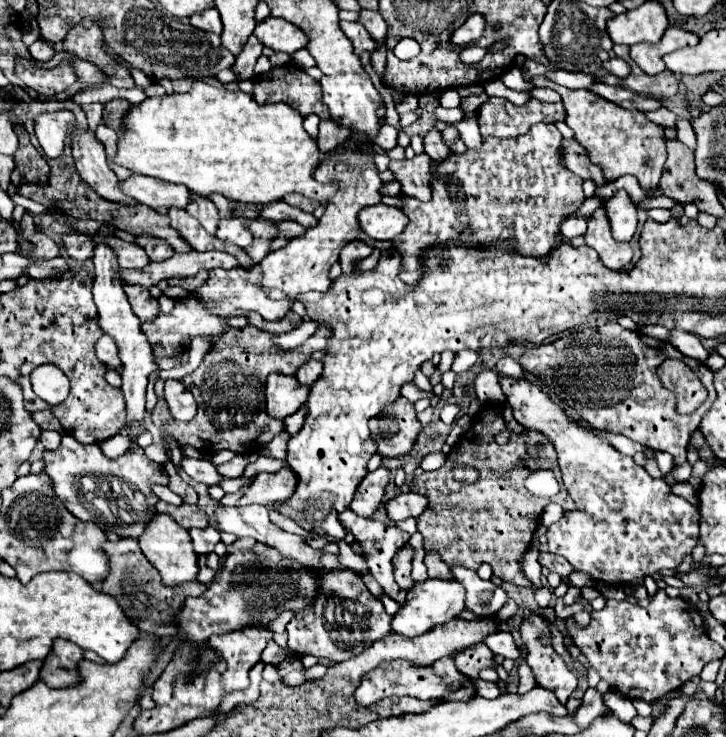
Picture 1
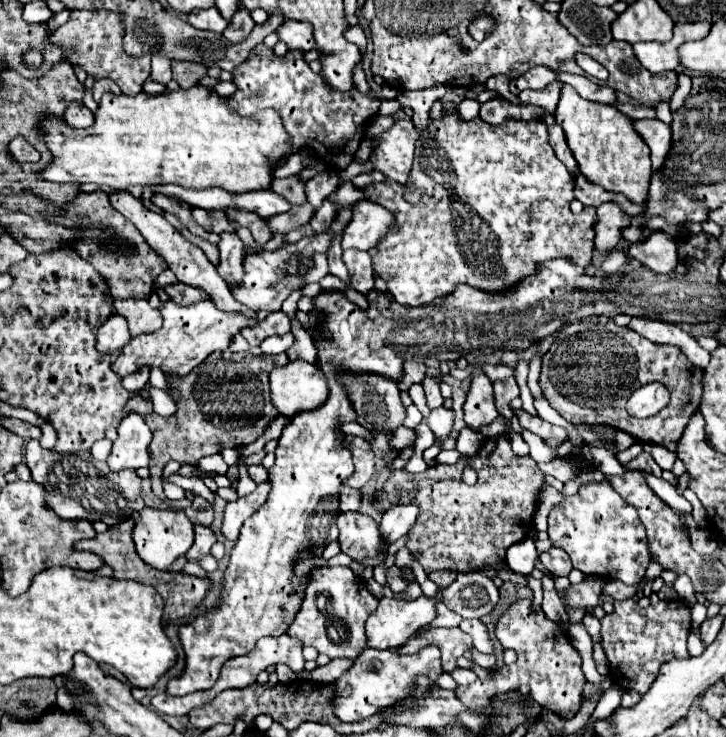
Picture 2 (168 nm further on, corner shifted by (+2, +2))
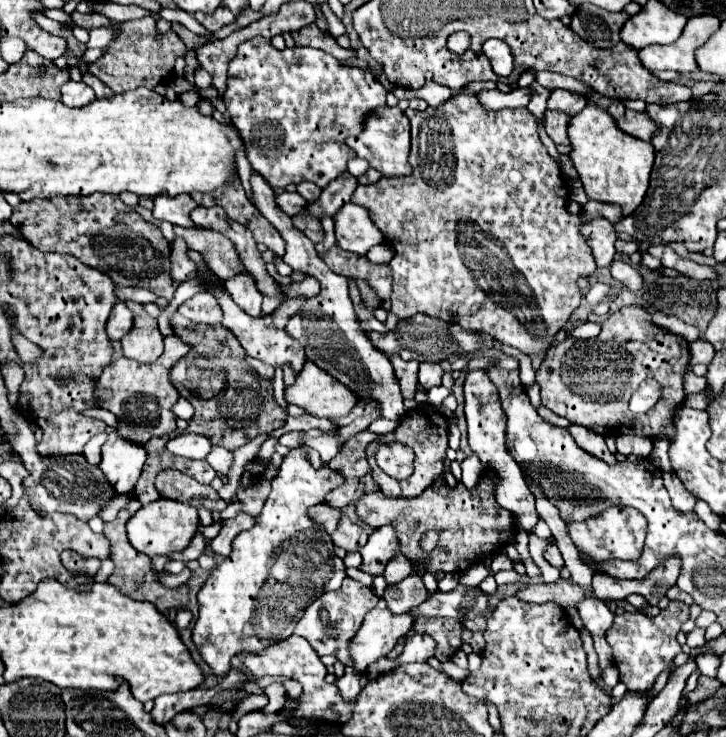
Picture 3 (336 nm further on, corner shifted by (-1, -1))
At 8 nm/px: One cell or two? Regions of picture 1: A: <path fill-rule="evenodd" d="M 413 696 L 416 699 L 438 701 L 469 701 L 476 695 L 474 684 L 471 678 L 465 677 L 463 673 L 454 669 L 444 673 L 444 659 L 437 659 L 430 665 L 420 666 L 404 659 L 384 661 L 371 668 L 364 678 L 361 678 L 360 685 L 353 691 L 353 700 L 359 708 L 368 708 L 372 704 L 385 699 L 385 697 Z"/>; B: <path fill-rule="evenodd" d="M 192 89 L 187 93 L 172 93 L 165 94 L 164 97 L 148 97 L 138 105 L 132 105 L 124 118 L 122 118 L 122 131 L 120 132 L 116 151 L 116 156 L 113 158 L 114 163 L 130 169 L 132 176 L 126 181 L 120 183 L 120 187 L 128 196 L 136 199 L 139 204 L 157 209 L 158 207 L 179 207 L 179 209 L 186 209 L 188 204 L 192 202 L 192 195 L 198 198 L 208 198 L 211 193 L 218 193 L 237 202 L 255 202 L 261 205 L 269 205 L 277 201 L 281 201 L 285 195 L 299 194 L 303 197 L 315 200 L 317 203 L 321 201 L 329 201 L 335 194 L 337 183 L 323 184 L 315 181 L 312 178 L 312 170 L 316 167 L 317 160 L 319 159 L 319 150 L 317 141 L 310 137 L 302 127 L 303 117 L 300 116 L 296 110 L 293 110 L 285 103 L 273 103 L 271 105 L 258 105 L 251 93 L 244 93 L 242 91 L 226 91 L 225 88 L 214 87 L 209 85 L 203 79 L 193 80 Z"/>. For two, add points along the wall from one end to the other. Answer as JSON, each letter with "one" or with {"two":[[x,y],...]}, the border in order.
{"A":"one","B":{"two":[[133,174],[150,176],[154,179],[166,180],[170,183],[183,184],[192,194]]}}

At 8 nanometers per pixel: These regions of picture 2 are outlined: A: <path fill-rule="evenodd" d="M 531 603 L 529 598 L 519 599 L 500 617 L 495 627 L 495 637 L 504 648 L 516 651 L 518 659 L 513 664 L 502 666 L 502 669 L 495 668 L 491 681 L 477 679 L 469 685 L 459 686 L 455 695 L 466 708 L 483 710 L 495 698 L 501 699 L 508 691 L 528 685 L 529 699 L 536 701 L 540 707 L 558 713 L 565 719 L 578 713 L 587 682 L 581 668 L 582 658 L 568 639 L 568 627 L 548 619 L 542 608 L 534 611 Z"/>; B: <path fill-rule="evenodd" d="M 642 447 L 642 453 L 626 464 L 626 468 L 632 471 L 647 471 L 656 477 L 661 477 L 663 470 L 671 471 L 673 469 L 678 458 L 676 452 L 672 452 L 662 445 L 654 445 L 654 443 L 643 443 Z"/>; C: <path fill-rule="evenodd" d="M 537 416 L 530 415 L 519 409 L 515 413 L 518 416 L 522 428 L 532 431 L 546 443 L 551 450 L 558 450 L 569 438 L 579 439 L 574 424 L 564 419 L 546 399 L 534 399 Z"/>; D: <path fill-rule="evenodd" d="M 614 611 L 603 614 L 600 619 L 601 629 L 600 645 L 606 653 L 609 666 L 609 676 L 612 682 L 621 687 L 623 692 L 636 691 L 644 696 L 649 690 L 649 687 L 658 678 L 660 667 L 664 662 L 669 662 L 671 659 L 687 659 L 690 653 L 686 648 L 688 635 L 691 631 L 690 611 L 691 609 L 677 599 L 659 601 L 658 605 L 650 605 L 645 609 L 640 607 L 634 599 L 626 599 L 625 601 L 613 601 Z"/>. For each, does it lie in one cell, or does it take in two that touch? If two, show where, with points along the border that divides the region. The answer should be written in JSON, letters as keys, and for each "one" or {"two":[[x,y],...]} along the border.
{"A":"one","B":{"two":[[643,451],[645,450],[651,456],[662,471]]},"C":{"two":[[537,416],[551,424],[563,427],[569,437]]},"D":"one"}

